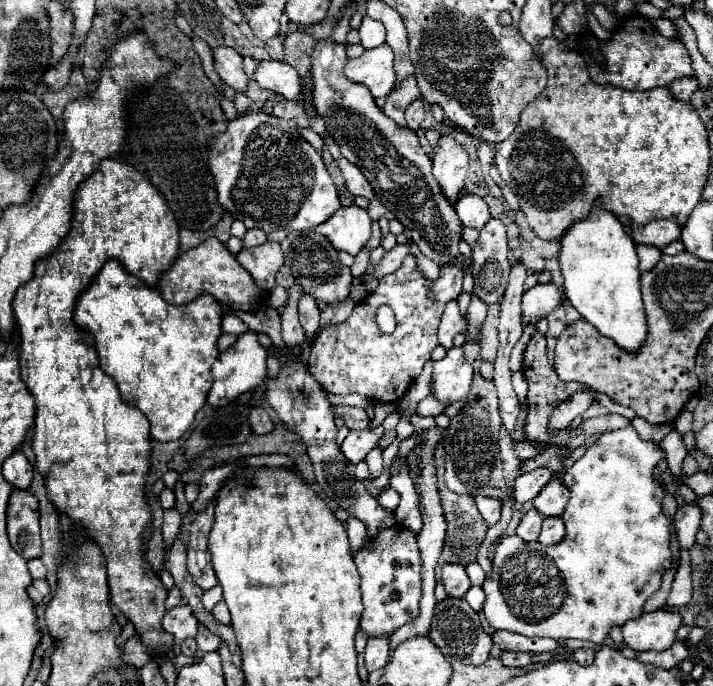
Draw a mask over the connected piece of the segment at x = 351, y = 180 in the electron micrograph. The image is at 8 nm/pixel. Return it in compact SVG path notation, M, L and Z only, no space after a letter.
M339 159L339 169L343 173L343 179L345 179L345 187L353 193L353 195L359 195L359 197L365 197L365 199L375 199L375 193L371 189L371 185L367 183L365 175L353 165L349 163L347 159Z

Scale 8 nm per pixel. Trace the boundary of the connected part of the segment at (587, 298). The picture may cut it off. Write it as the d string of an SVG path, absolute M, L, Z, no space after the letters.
M597 207L593 213L577 221L561 239L561 273L565 279L565 295L569 303L587 319L599 333L611 337L627 353L639 353L647 337L647 317L639 291L639 261L633 239L613 213Z

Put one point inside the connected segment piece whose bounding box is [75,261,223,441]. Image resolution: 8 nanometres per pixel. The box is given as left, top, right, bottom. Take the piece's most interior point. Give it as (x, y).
(160, 355)

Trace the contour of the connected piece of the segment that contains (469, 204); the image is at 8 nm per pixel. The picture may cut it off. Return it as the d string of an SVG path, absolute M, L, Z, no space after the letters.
M471 193L469 195L463 195L455 203L455 211L457 211L461 223L465 227L473 227L473 229L483 229L487 225L487 221L491 219L487 203L481 197L471 195Z

